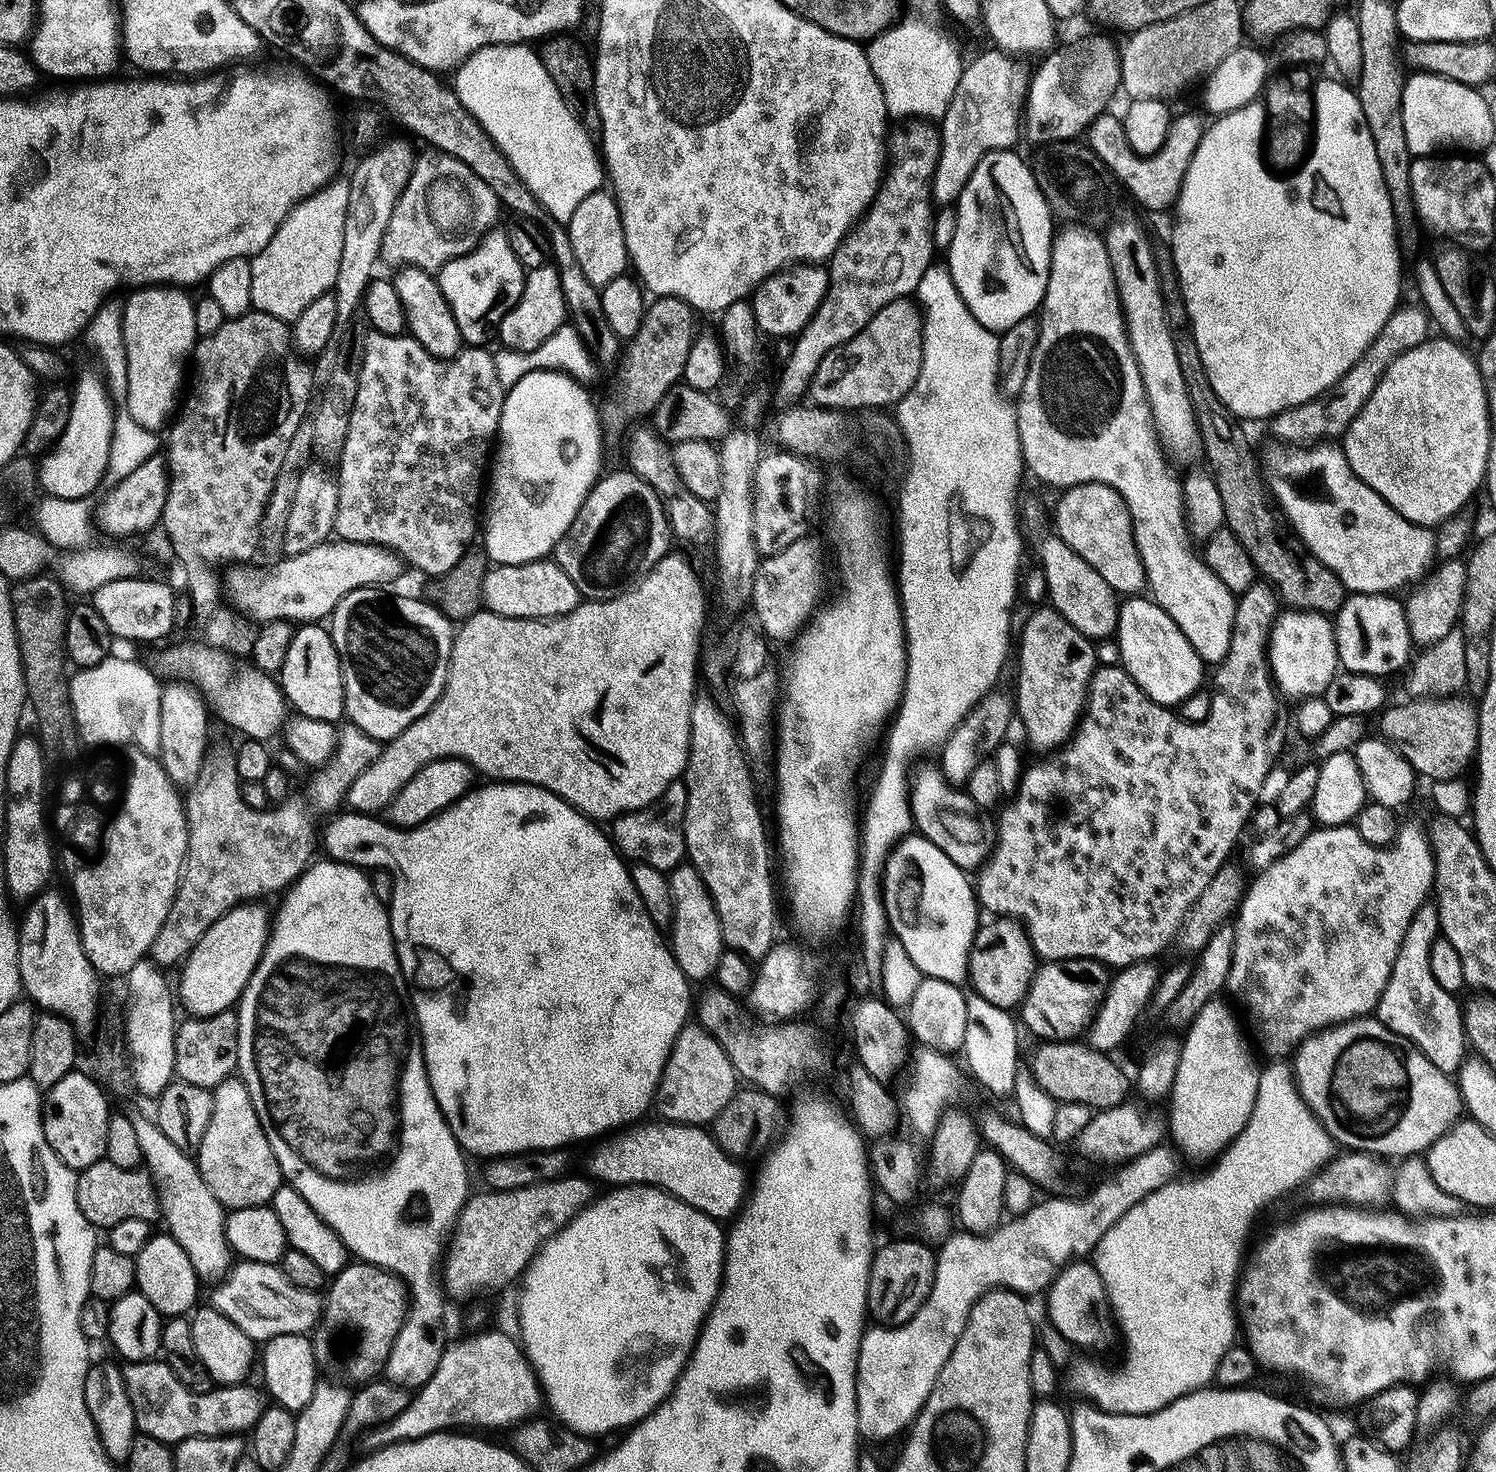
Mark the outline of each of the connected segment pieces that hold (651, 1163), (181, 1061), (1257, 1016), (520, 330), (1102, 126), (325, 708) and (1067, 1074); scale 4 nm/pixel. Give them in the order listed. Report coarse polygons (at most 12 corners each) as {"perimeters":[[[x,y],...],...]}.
{"perimeters":[[[637,1122],[601,1139],[587,1175],[649,1184],[731,1221],[741,1161],[707,1127]],[[238,1015],[177,1023],[175,1079],[209,1090],[240,1067]],[[1312,832],[1247,885],[1227,995],[1268,1058],[1375,1013],[1436,857]],[[549,262],[527,269],[499,322],[510,352],[533,352],[568,320],[562,278]],[[1196,112],[1171,121],[1152,156],[1131,149],[1119,115],[1097,116],[1086,144],[1144,208],[1180,198],[1204,137]],[[323,623],[293,631],[278,673],[301,716],[345,715],[340,655]],[[1079,1041],[1038,1047],[1037,1084],[1058,1104],[1125,1103],[1132,1080]]]}

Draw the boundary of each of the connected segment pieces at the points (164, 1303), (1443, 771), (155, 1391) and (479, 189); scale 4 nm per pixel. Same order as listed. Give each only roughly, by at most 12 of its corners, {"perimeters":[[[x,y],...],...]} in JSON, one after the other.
{"perimeters":[[[152,1234],[136,1288],[161,1317],[191,1313],[202,1287],[173,1236]],[[1467,695],[1385,707],[1379,735],[1428,782],[1463,777],[1480,714]],[[160,1358],[122,1369],[137,1429],[169,1446],[256,1425],[248,1382],[195,1393]],[[435,150],[413,172],[380,260],[435,274],[497,227],[494,190]]]}

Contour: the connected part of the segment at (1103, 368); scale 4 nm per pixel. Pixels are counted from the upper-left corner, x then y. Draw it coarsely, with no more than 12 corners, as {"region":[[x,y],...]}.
{"region":[[1055,233],[1024,466],[1126,502],[1205,665],[1237,597],[1192,547],[1103,235]]}

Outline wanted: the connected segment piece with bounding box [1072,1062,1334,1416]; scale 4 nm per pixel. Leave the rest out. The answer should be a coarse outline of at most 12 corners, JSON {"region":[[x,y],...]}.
{"region":[[1291,1067],[1193,1180],[1096,1244],[1124,1365],[1103,1412],[1213,1383],[1256,1215],[1334,1155]]}

